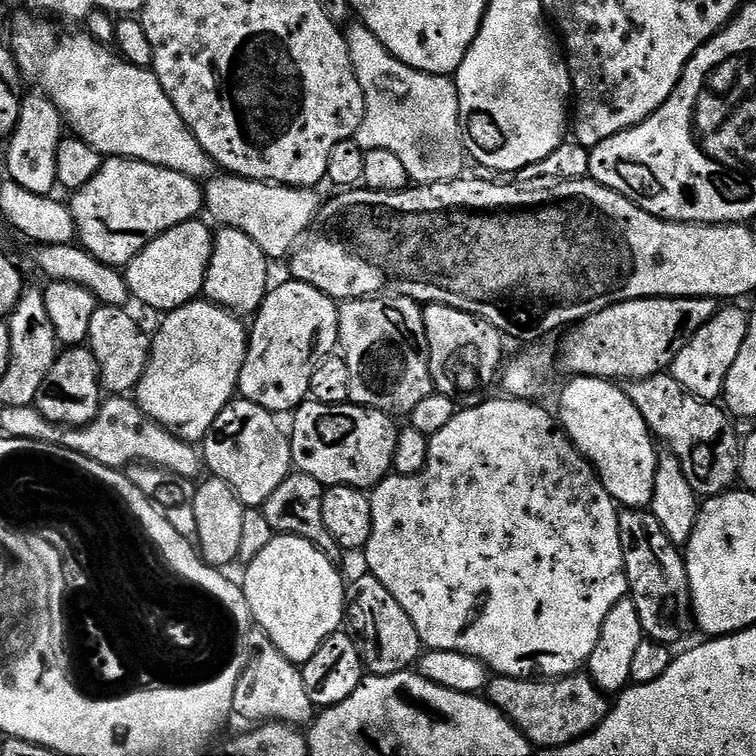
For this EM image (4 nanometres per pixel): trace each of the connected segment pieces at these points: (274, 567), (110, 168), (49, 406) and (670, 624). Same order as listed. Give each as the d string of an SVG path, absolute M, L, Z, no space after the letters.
M273 535L270 546L254 558L243 569L244 580L242 579L242 600L248 603L248 608L252 611L252 616L256 619L256 624L261 628L263 635L290 662L304 665L310 658L314 658L314 650L326 642L338 631L346 620L346 580L340 577L337 565L322 550L318 550L310 542L306 542L297 536Z
M122 156L105 159L98 174L94 174L94 178L86 182L86 186L75 189L71 196L70 207L76 223L79 247L85 248L91 256L101 260L103 264L111 264L117 270L123 269L139 256L151 240L182 222L197 219L204 212L204 189L197 181L181 172L141 160L125 160Z
M65 347L57 355L54 366L50 366L50 374L46 374L46 382L42 382L42 390L38 390L34 407L46 420L55 424L65 424L68 428L88 424L98 414L102 403L99 375L96 359L88 347Z
M623 509L618 518L618 530L622 538L628 590L634 606L638 606L638 618L642 618L644 635L649 640L657 640L659 644L676 646L676 643L694 628L692 591L681 549L674 542L670 542L666 530L662 530L662 522L658 522L658 518L654 518L651 510Z

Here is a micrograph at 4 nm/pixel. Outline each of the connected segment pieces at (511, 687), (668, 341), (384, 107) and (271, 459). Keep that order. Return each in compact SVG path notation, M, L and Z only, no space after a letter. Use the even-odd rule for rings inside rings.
M587 674L561 676L551 682L540 678L493 675L486 699L502 710L537 749L561 748L592 732L608 716L610 700Z
M655 296L603 308L569 331L572 333L564 344L564 368L572 376L597 376L613 382L645 380L667 373L686 337L710 322L717 307L711 296Z
M353 22L346 28L346 39L350 50L350 62L362 86L364 95L364 117L358 126L355 141L363 152L390 150L406 165L406 174L413 185L441 184L447 180L458 180L465 175L466 149L456 82L452 76L425 74L406 66L365 24ZM433 144L432 156L424 156L424 147Z
M233 398L227 406L222 410L222 414L218 414L218 418L214 418L214 426L210 426L210 430L204 436L202 441L202 460L215 479L226 482L226 486L230 486L230 490L234 490L236 497L240 499L240 503L245 508L263 509L266 498L270 498L270 494L274 494L274 490L278 490L278 486L282 486L282 482L293 471L292 462L292 442L291 439L280 429L280 424L275 415L267 412L262 406L258 406L254 402L243 398Z

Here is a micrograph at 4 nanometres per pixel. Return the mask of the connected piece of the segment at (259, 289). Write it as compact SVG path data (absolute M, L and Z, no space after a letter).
M221 227L212 241L212 257L204 279L203 295L213 304L227 308L241 318L251 317L262 306L265 294L270 291L268 267L270 261L258 242L242 230Z

